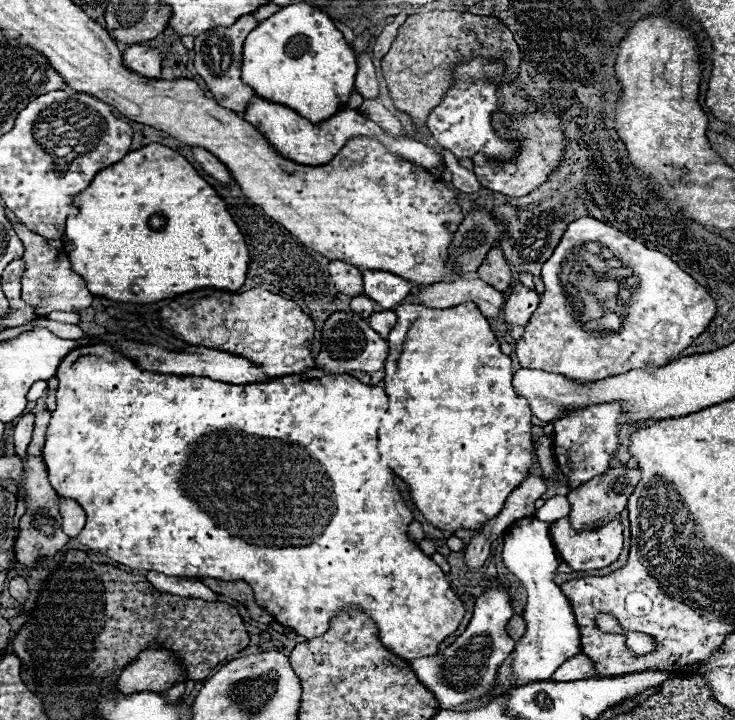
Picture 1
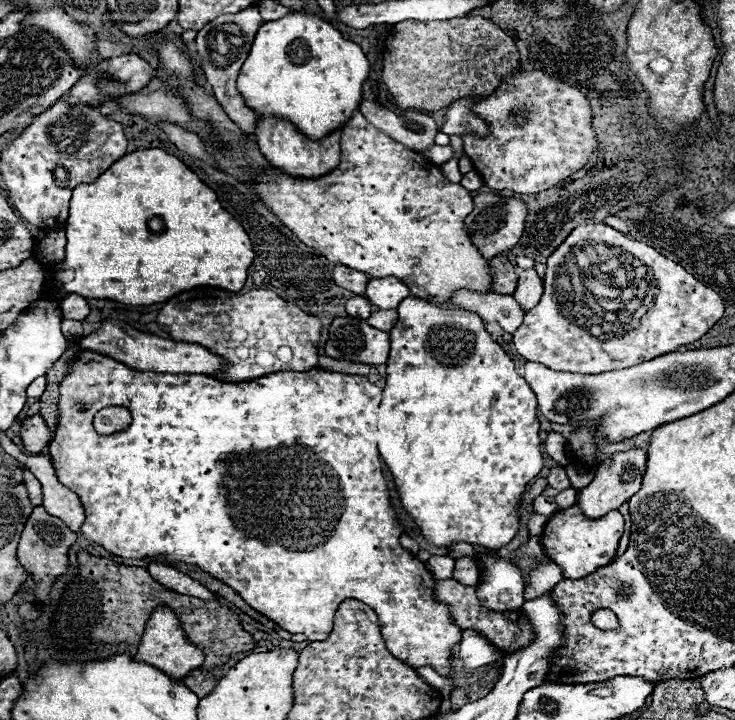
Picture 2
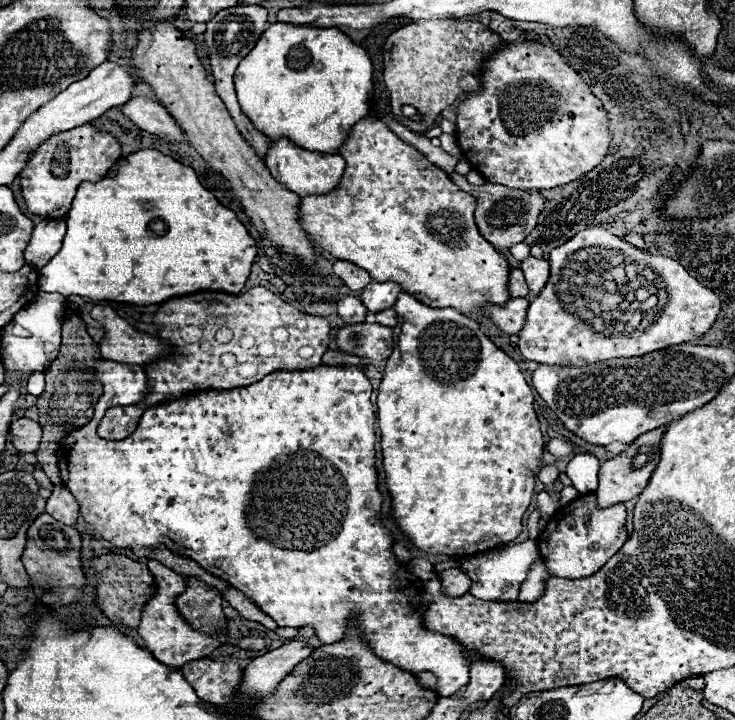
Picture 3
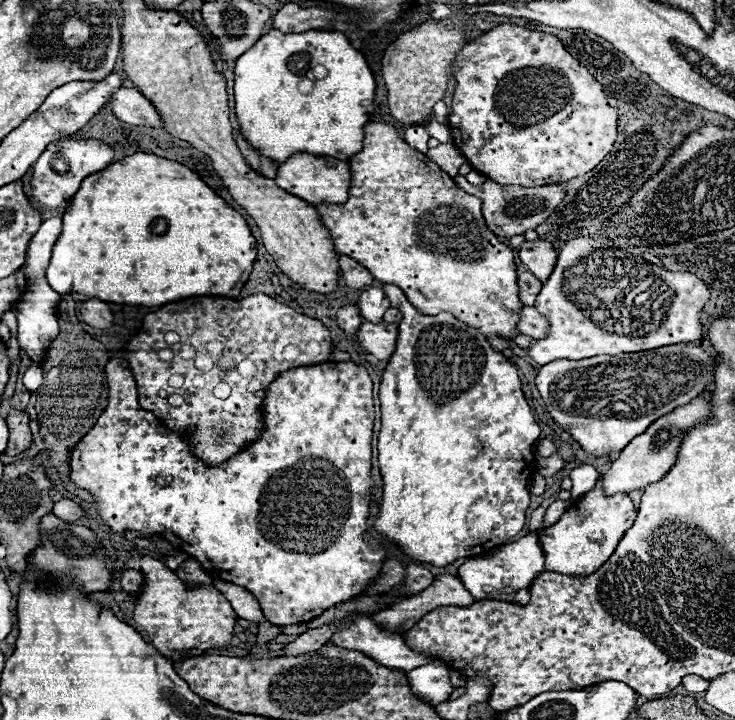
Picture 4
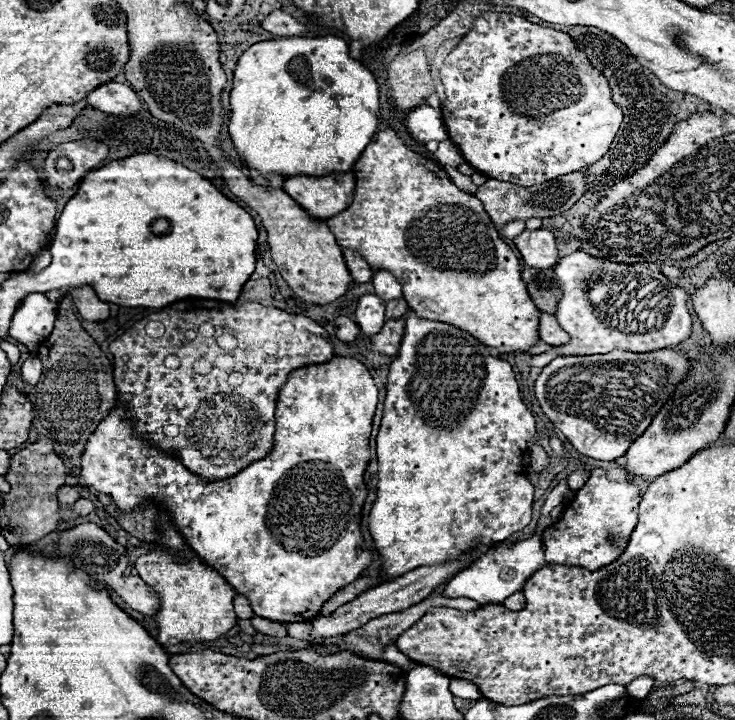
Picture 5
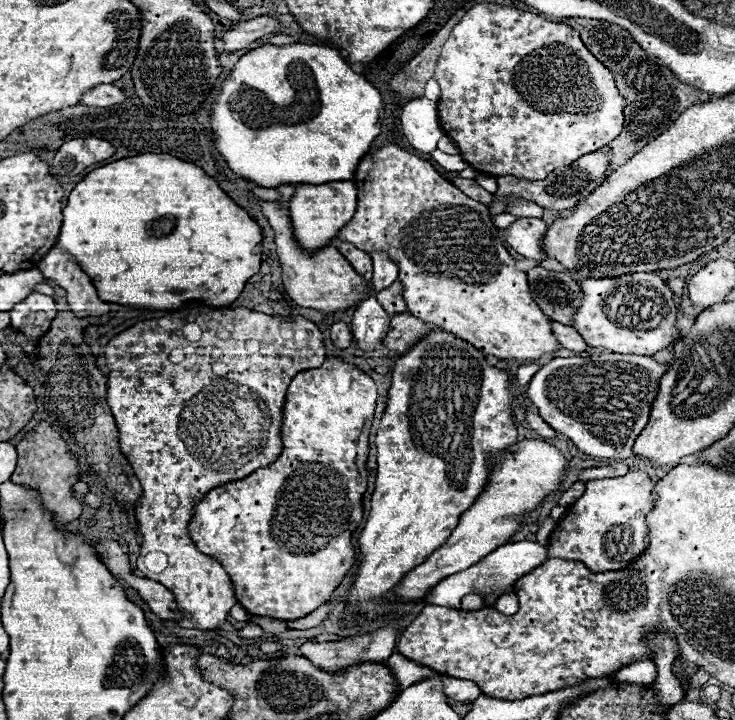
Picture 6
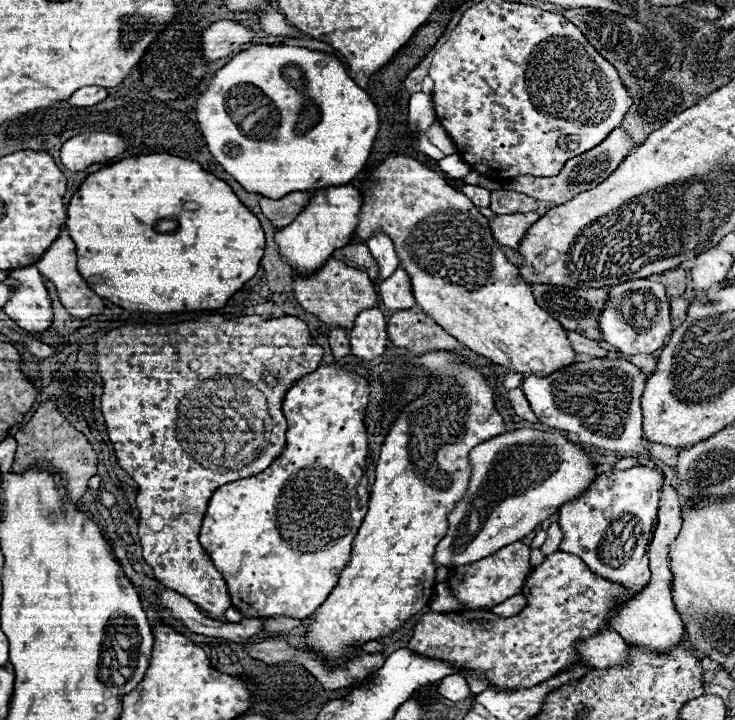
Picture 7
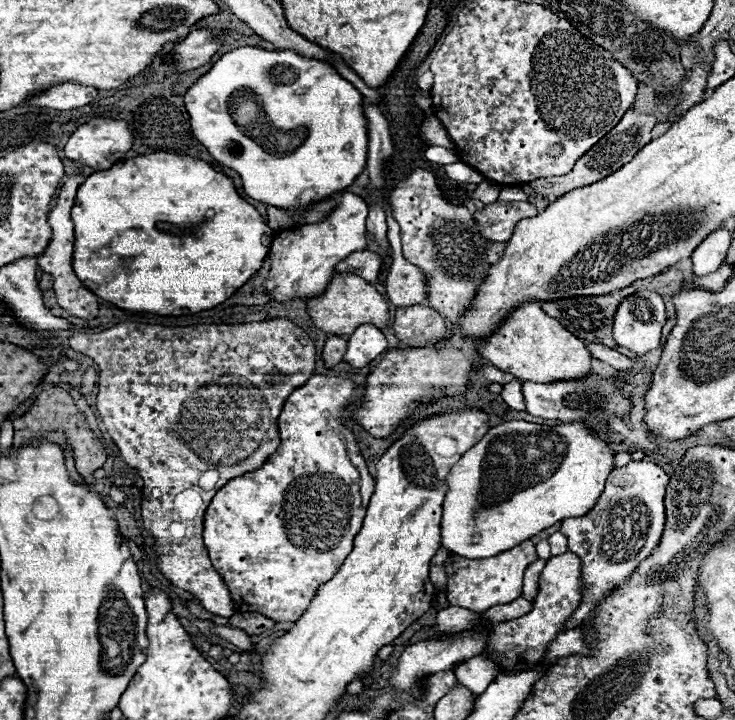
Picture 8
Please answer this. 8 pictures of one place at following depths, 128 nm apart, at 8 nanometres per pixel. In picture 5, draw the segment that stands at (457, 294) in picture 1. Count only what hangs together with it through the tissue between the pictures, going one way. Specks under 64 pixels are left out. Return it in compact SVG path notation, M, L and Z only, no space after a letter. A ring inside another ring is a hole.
M540 312L540 324L538 324L538 332L540 332L540 340L544 340L546 344L552 346L560 346L564 342L568 342L568 334L558 326L556 318L548 312Z

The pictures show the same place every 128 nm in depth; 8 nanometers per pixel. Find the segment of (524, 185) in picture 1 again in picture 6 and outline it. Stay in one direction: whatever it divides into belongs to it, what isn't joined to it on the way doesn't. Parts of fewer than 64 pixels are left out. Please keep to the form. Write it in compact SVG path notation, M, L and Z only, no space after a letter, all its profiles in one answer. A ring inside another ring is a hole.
M476 4L466 12L466 16L454 26L452 34L448 36L446 44L442 46L442 52L436 62L434 78L442 88L442 96L438 100L438 114L444 132L454 140L454 144L460 148L462 158L478 172L486 172L488 176L516 176L516 178L526 178L526 180L544 180L550 172L562 166L570 166L574 160L578 160L584 154L592 154L604 146L608 146L622 130L624 124L624 98L618 94L614 76L612 72L598 62L590 50L582 44L580 34L572 30L566 24L560 22L550 22L544 16L522 12L516 8L508 6L498 6L498 4Z

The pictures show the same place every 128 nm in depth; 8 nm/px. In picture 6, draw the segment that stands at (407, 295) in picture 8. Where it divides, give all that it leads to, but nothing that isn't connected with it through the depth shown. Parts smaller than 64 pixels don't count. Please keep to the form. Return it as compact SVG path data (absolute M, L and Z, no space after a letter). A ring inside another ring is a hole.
M400 282L392 284L388 290L382 290L376 294L378 302L384 306L384 310L388 310L388 314L402 314L402 312L408 312L406 308L406 302L402 298L402 286Z

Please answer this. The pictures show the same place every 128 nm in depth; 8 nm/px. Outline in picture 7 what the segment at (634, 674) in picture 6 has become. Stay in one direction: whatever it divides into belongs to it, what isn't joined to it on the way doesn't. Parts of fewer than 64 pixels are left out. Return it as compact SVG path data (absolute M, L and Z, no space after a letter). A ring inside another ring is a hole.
M602 630L598 636L580 642L580 654L584 654L584 664L592 668L614 668L628 664L628 644L616 634L616 630Z

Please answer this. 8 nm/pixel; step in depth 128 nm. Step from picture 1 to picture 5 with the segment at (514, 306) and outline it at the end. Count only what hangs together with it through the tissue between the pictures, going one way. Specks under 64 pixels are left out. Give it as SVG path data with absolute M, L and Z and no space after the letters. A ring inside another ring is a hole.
M540 228L540 230L524 230L520 236L514 238L518 252L526 266L548 270L558 262L558 248L554 234Z

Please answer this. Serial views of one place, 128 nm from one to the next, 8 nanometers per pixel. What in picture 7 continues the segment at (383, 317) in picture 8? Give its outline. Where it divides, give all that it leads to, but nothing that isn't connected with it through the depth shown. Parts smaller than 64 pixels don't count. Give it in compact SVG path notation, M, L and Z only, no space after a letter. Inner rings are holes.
M328 258L324 266L320 266L310 276L300 276L294 272L292 288L294 288L296 300L306 312L316 314L322 322L334 324L334 326L348 328L352 326L352 318L356 318L360 310L366 310L368 306L378 306L376 288L374 288L374 282L368 278L368 274L348 268L336 258Z

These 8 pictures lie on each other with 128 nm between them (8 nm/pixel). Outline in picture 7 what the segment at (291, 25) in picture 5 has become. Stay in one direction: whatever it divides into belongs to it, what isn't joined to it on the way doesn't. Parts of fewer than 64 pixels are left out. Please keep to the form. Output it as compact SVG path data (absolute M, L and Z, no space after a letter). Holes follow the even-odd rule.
M220 20L202 32L200 44L204 50L204 58L218 60L218 58L230 56L236 48L250 42L252 36L254 36L254 30L250 26L244 26L232 20Z

